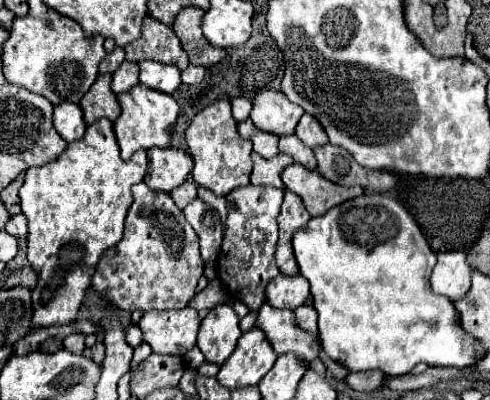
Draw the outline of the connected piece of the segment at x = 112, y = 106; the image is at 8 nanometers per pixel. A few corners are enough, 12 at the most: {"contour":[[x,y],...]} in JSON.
{"contour":[[101,74],[79,102],[85,122],[117,120],[111,76]]}

